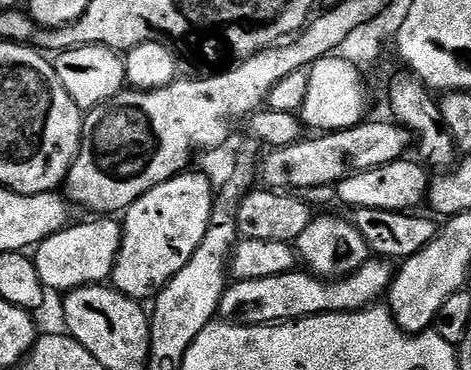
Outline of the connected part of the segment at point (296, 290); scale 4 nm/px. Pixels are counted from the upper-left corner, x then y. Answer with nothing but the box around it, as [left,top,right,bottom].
[219,258,394,326]

